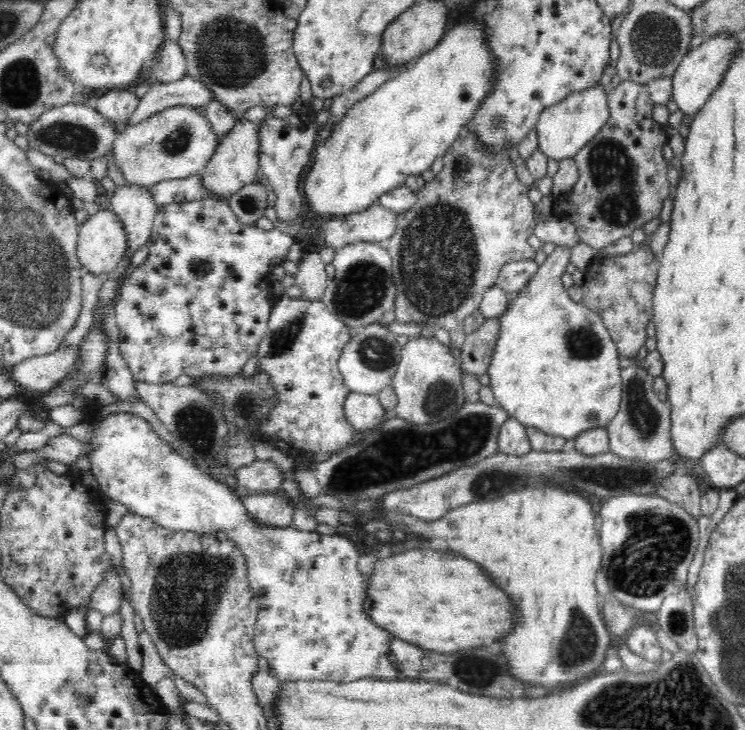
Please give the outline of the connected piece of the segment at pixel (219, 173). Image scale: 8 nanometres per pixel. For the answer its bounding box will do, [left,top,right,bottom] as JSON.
[200,119,260,201]

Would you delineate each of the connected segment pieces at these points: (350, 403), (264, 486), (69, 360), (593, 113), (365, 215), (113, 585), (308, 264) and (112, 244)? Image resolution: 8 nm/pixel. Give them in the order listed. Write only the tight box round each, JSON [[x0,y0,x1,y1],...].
[[344,393,385,432],[232,460,284,492],[10,343,80,393],[534,83,609,161],[321,202,397,250],[90,566,122,616],[293,252,328,301],[77,208,128,277]]

